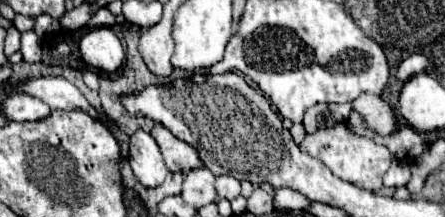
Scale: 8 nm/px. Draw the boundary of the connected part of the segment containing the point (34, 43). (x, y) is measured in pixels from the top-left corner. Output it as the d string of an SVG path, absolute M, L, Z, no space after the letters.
M33 31L21 33L21 53L23 53L23 61L29 65L41 61L41 41Z

